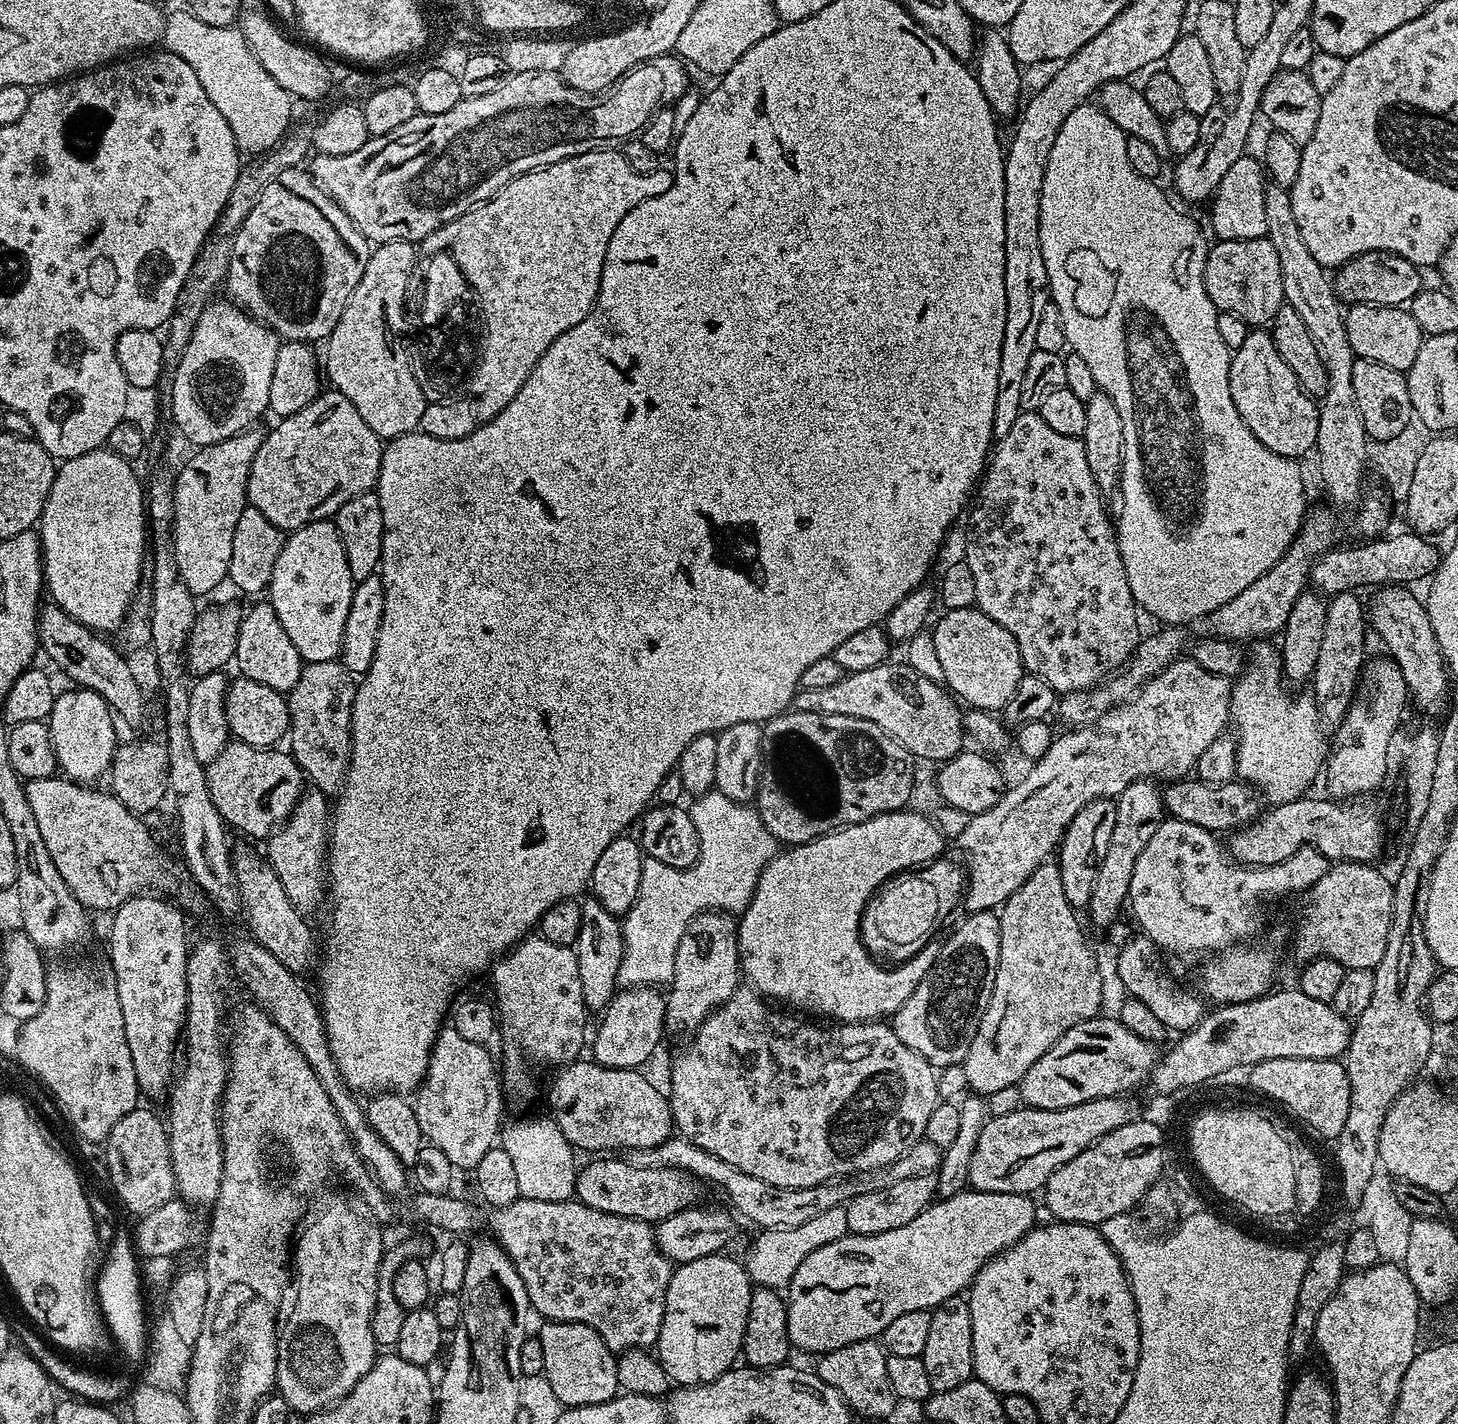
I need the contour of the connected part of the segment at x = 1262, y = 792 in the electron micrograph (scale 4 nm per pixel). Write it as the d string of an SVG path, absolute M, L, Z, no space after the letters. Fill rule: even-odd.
M1256 642L1251 645L1250 651L1246 656L1246 663L1244 665L1244 671L1239 676L1235 677L1232 685L1232 697L1230 698L1230 724L1234 731L1234 755L1236 758L1236 774L1237 777L1243 783L1251 786L1253 789L1258 790L1259 795L1263 797L1269 805L1275 806L1277 804L1285 804L1287 800L1299 800L1309 795L1308 787L1316 780L1316 775L1321 775L1322 769L1326 764L1326 757L1330 751L1329 741L1324 741L1324 731L1326 731L1325 725L1322 723L1320 718L1320 711L1316 705L1315 699L1311 695L1306 696L1288 696L1286 687L1286 681L1284 679L1284 670L1282 667L1282 656L1279 651L1276 652L1271 648L1271 643L1268 642Z

